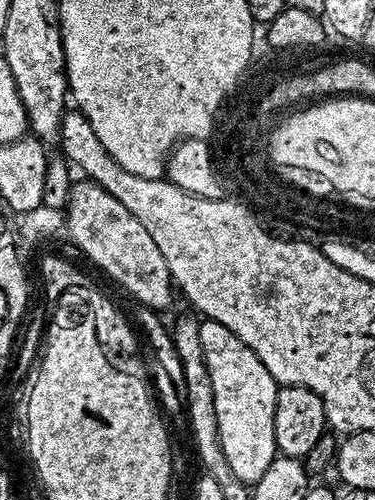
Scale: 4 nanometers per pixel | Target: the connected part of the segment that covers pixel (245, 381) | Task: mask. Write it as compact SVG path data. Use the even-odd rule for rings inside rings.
M200 322L202 351L213 388L214 411L222 452L230 469L240 481L254 483L266 475L266 467L278 456L274 439L274 411L278 386L266 367L222 323Z

